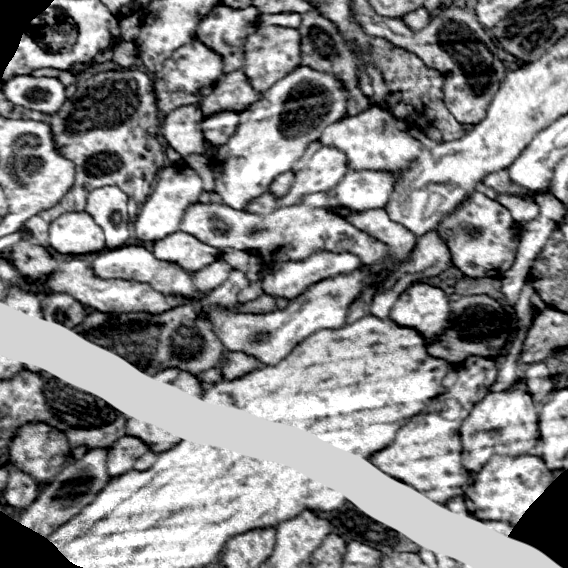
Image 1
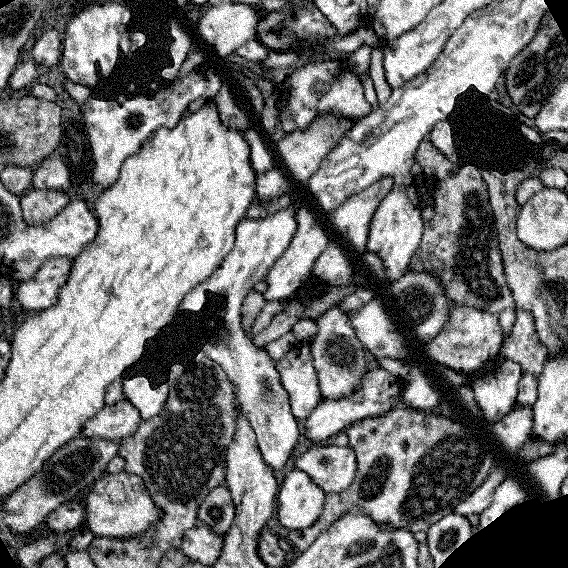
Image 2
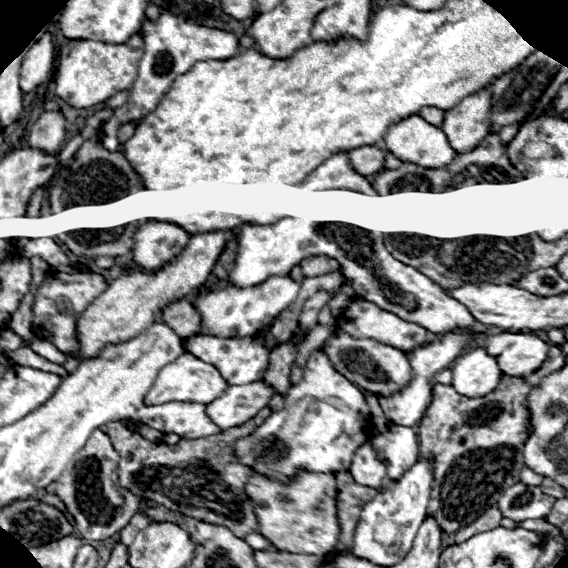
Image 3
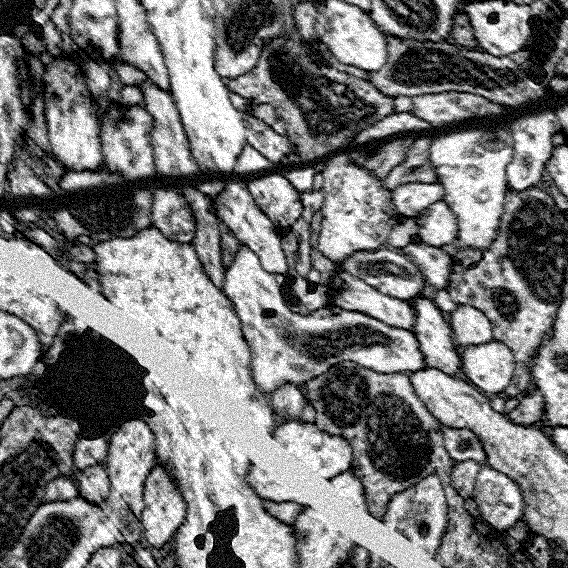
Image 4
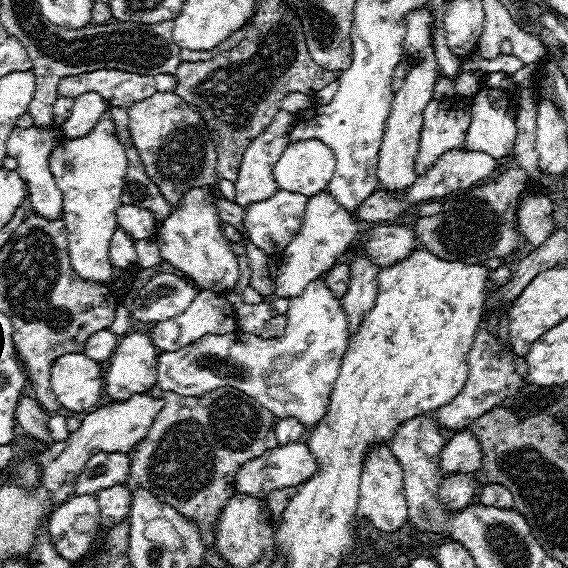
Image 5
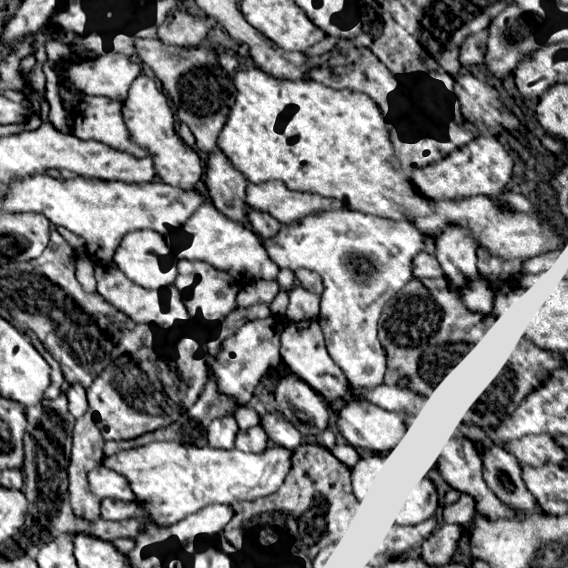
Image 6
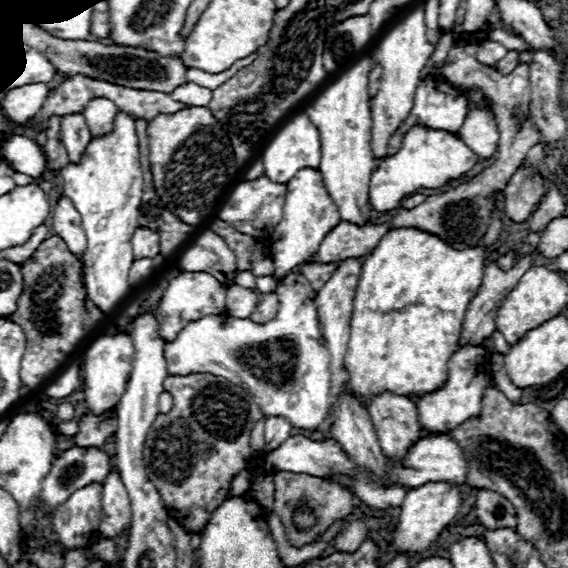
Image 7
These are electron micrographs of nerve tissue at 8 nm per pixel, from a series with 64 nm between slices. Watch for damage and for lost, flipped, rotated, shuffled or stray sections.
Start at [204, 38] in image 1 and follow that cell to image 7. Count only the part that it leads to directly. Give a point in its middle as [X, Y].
[101, 114]

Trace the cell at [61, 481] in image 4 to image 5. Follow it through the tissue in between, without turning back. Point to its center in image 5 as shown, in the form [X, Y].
[491, 496]

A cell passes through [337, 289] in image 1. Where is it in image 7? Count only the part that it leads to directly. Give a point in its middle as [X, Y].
[284, 367]

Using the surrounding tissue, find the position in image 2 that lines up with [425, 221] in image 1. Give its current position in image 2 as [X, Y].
[327, 169]

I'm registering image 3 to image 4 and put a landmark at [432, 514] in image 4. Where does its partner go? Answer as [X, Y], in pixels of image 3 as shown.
[560, 168]

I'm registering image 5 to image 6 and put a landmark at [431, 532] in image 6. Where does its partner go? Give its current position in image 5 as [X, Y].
[41, 400]

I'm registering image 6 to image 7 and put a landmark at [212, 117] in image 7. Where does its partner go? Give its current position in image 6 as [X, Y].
[96, 373]

